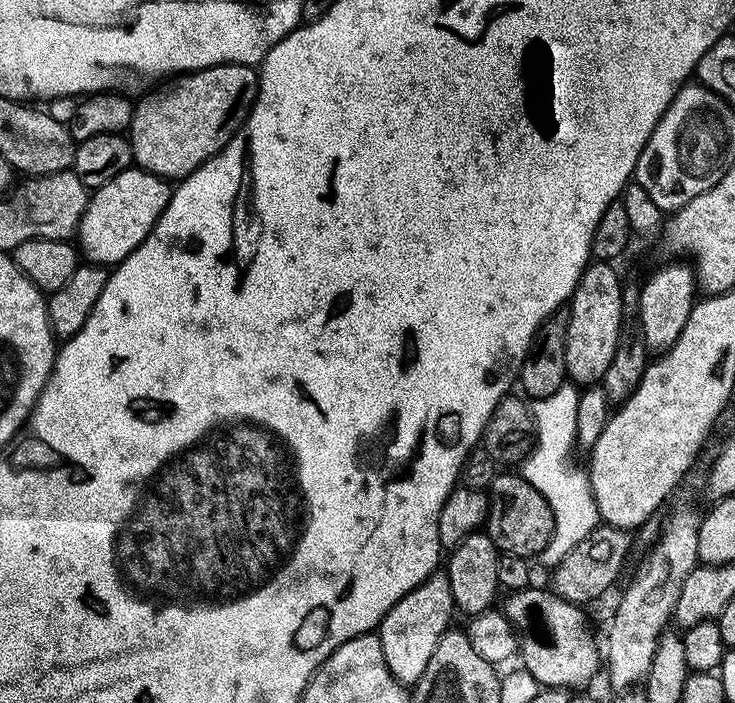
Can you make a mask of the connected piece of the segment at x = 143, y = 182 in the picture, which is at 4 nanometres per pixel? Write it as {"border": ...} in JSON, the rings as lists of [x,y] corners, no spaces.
{"border":[[[133,166],[110,178],[106,186],[89,195],[86,210],[76,227],[75,239],[80,240],[78,248],[83,259],[101,266],[119,264],[148,237],[171,197],[169,181],[150,174],[145,168]]]}

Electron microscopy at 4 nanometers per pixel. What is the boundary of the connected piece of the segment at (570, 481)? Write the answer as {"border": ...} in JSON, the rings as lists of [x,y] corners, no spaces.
{"border":[[[565,382],[554,394],[531,403],[534,443],[532,451],[521,463],[520,474],[546,498],[555,520],[553,536],[540,555],[540,562],[543,562],[546,568],[559,565],[574,546],[592,535],[593,529],[600,522],[587,471],[582,470],[579,474],[570,462],[570,454],[576,446],[576,410],[579,395],[579,389],[575,385]]]}

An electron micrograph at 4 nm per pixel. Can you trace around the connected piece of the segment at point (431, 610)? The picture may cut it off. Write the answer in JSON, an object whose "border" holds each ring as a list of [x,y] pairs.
{"border":[[[416,589],[416,594],[414,594],[414,590],[407,592],[407,594],[403,596],[400,601],[398,601],[397,604],[394,605],[392,609],[383,616],[383,618],[380,619],[378,625],[378,635],[382,644],[382,654],[386,658],[386,666],[390,670],[390,674],[400,684],[405,686],[415,686],[420,683],[420,679],[422,678],[422,670],[426,670],[426,662],[430,662],[430,654],[434,654],[434,650],[438,646],[438,642],[444,637],[444,633],[449,631],[451,624],[448,623],[450,623],[452,620],[452,614],[454,614],[453,604],[446,604],[446,602],[444,602],[444,604],[436,604],[436,598],[434,598],[434,602],[432,602],[432,596],[418,596],[418,590]]]}

